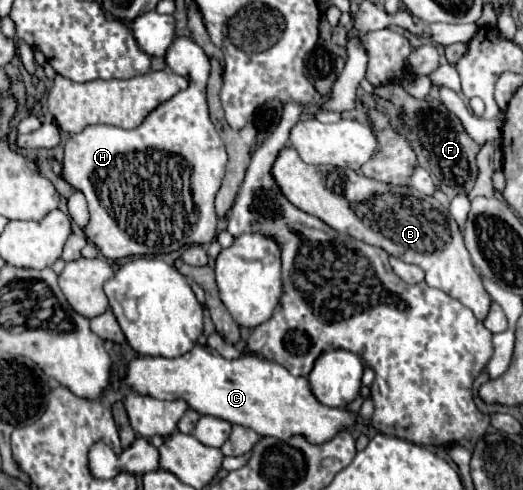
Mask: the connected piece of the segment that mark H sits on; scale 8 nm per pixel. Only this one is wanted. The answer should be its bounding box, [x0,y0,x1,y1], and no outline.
[60,36,228,260]

